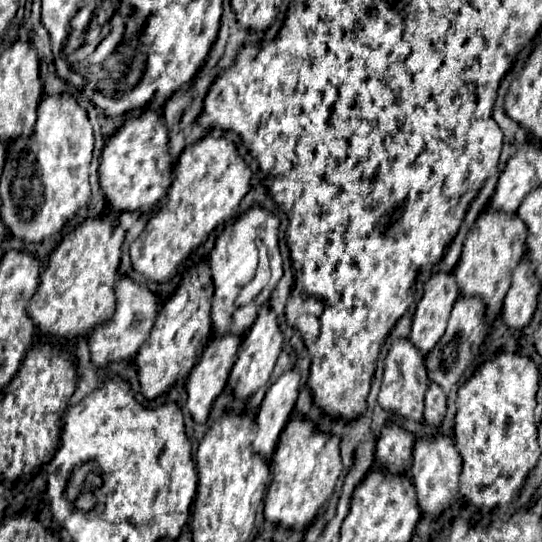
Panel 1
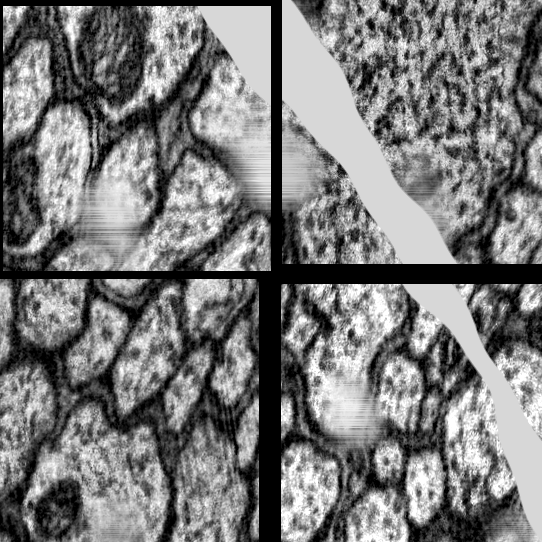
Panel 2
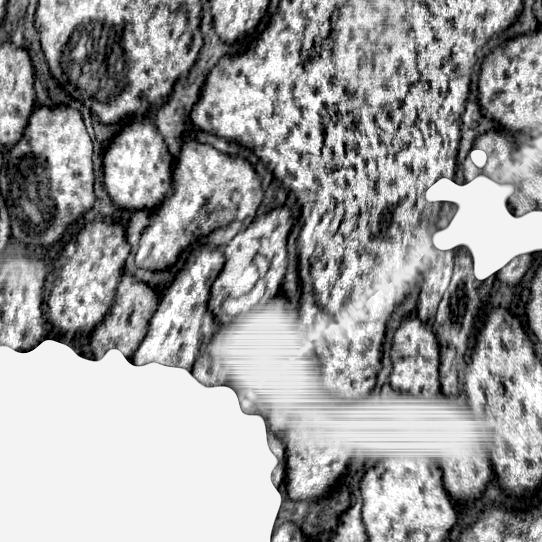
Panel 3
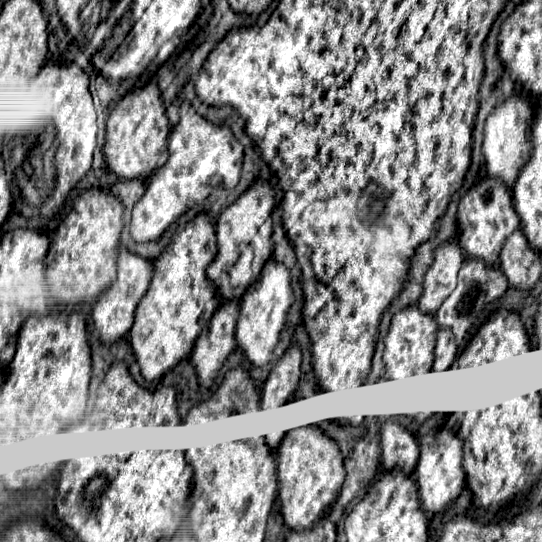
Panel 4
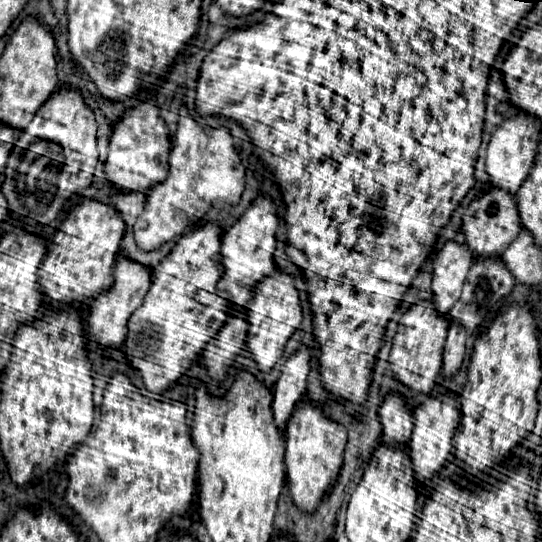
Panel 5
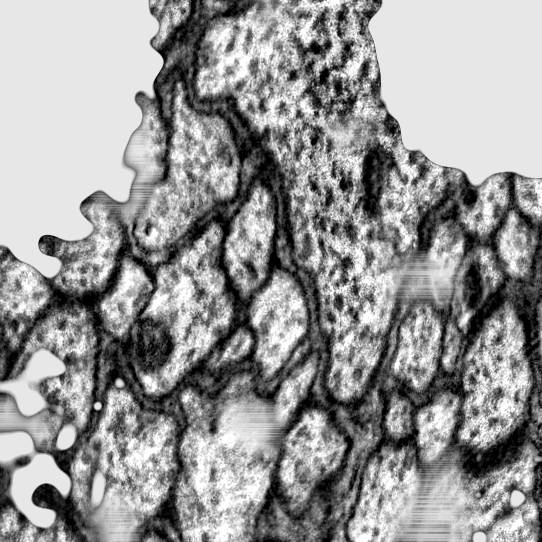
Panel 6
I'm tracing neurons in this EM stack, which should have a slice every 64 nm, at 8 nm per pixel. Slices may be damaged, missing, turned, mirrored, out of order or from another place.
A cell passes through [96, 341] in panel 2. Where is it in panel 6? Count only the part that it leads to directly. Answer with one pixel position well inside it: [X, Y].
[116, 312]

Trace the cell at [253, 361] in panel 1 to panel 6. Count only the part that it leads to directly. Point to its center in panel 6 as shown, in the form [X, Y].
[279, 316]

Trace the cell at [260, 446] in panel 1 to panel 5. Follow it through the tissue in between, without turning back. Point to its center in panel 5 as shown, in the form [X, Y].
[289, 391]

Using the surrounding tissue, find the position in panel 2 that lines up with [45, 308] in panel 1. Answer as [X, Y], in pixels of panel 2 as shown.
[21, 330]

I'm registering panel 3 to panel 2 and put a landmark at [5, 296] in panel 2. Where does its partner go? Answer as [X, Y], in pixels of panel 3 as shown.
[34, 287]

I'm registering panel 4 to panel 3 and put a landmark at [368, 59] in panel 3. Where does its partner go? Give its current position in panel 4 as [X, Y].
[376, 51]

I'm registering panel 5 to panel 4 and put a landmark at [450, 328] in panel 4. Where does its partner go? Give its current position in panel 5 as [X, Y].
[460, 332]

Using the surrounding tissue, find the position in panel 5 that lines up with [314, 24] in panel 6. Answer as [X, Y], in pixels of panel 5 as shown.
[328, 33]

